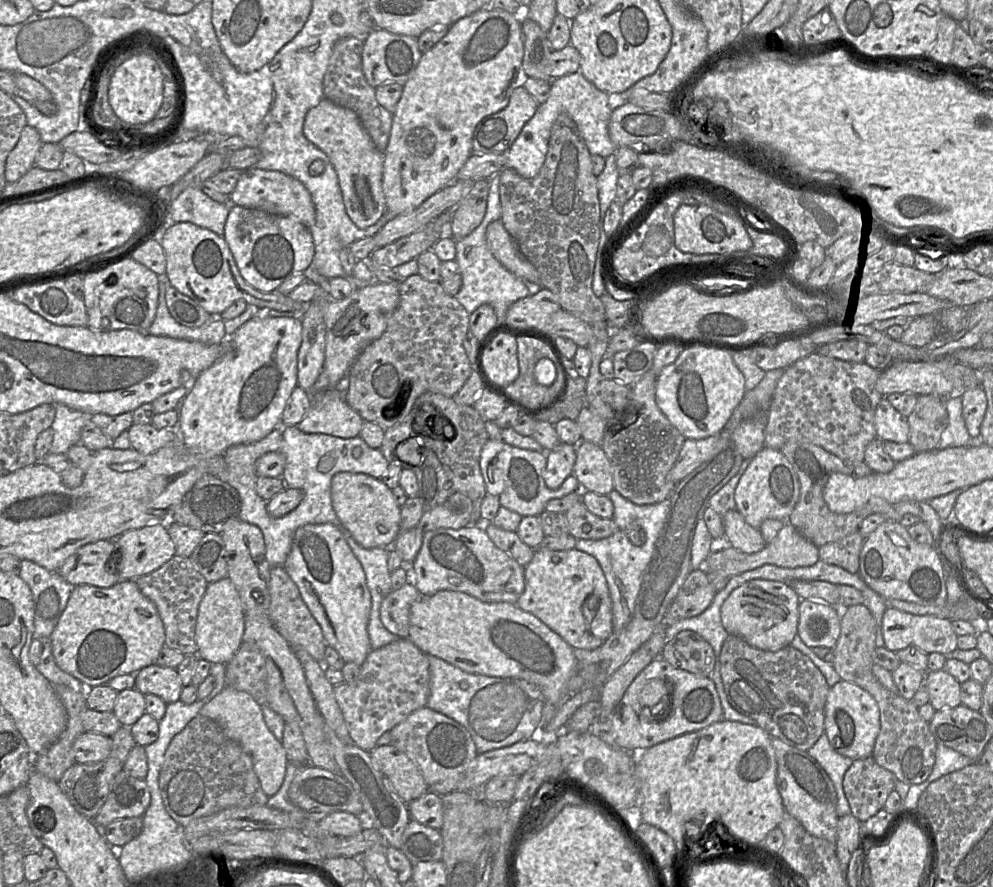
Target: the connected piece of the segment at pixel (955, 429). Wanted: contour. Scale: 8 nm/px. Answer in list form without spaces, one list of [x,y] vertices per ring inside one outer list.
[[[960,396],[946,399],[948,426],[943,431],[937,449],[973,445],[973,439],[966,428],[962,415],[962,400]]]

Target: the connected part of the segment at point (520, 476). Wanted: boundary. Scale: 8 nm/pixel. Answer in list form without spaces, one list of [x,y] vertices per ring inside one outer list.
[[[489,440],[480,454],[480,469],[485,483],[486,494],[498,497],[500,506],[518,513],[520,516],[539,516],[545,511],[546,504],[552,499],[559,499],[573,492],[580,492],[580,485],[571,474],[555,490],[549,489],[543,479],[547,464],[546,452],[521,449],[502,441]]]

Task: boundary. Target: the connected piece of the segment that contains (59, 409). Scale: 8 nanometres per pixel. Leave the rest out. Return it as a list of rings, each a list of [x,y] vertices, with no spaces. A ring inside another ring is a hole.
[[[54,404],[56,413],[52,423],[53,441],[49,452],[66,454],[69,448],[80,443],[82,428],[88,417],[81,411],[69,408],[64,404]]]

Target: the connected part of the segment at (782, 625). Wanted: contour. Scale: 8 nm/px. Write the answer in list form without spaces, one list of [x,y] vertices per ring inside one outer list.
[[[753,579],[735,588],[724,601],[720,610],[721,622],[729,635],[738,636],[757,649],[775,652],[789,646],[797,634],[800,600],[790,583]]]

